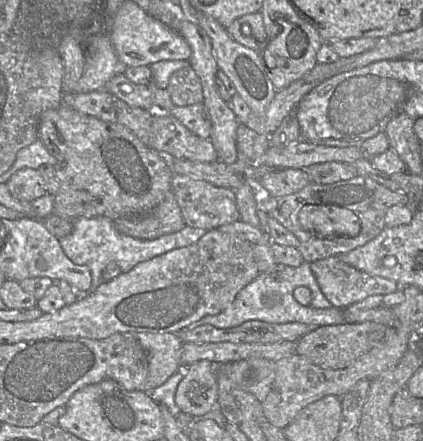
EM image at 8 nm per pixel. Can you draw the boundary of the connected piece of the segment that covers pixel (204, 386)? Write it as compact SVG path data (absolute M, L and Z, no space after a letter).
M200 360L184 368L184 377L174 397L180 411L200 416L217 408L217 365L208 360Z

